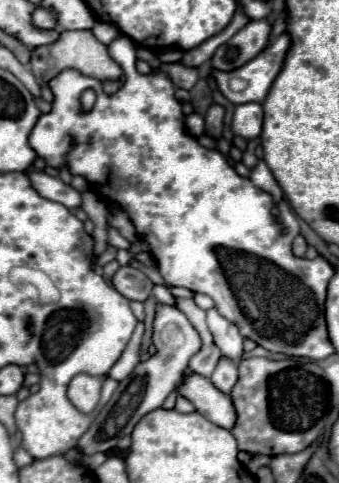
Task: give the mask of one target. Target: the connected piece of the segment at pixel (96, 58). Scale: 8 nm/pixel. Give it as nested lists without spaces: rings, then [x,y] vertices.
[[[61,31],[59,39],[55,43],[49,43],[47,47],[37,47],[31,55],[31,71],[33,75],[37,77],[37,81],[41,85],[47,85],[47,81],[57,75],[59,71],[63,69],[77,69],[79,73],[83,75],[89,75],[89,77],[95,77],[99,81],[105,81],[105,79],[119,79],[121,75],[121,67],[111,59],[109,51],[107,51],[107,45],[99,43],[93,35],[93,31]]]

